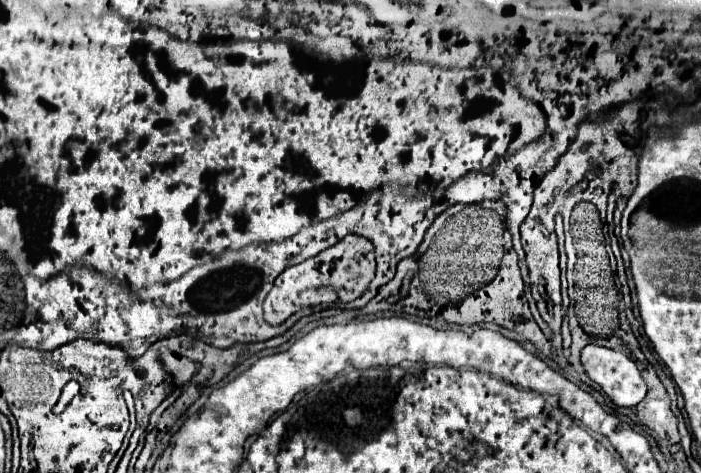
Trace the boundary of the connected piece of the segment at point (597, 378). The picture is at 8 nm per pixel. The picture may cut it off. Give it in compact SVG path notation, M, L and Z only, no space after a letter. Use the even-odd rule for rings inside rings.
M587 345L581 351L581 361L589 379L597 383L617 407L635 407L643 401L647 393L645 381L627 355L607 347Z

